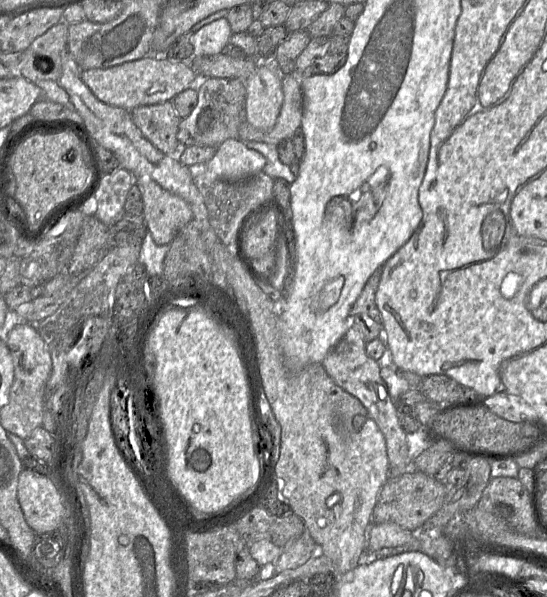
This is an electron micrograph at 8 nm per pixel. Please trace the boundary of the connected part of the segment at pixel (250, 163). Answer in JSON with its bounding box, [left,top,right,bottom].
[206,138,266,182]

